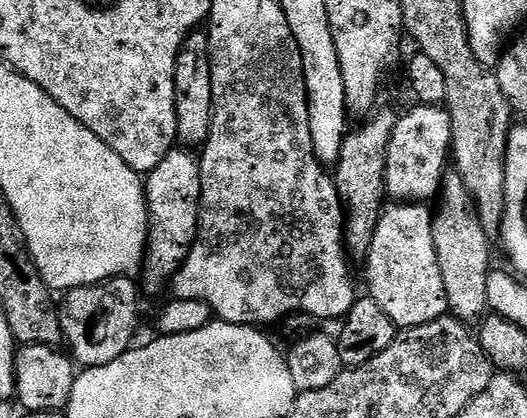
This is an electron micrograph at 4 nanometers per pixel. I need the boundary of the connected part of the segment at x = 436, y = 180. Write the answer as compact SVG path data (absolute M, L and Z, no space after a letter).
M420 103L414 106L410 113L402 112L398 116L387 149L388 196L401 203L425 203L430 200L428 197L436 198L440 194L453 148L453 123L448 108Z

